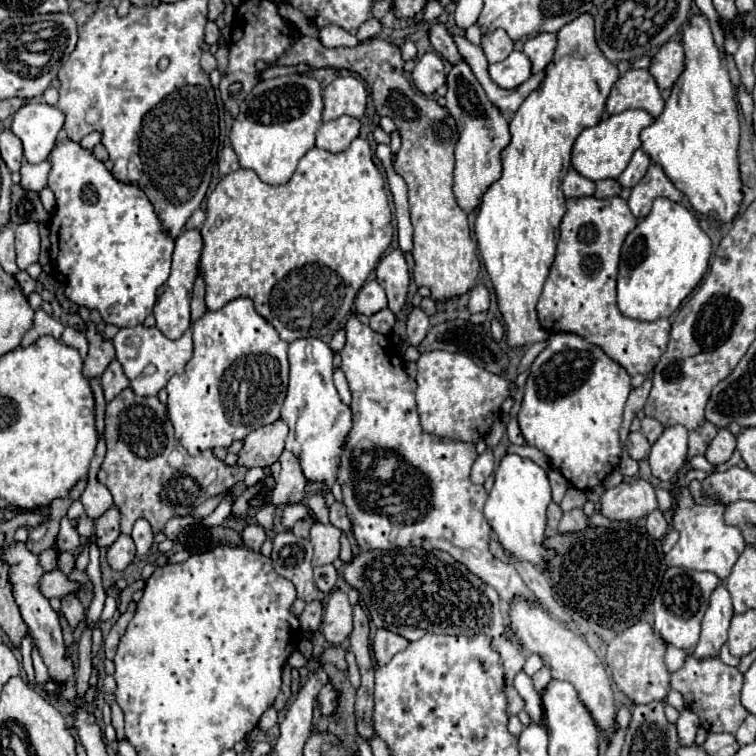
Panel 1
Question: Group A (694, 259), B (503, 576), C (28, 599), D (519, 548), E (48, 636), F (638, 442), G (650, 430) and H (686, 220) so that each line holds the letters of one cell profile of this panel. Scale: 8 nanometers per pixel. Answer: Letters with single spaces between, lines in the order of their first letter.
A H
B
C E
D
F
G

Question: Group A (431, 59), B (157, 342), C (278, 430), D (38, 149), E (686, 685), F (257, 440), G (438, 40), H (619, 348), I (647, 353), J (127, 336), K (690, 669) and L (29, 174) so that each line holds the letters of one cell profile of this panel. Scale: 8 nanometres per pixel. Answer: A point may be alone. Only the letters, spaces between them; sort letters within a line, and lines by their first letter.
A
B J
C F
D
E K
G
H I
L

